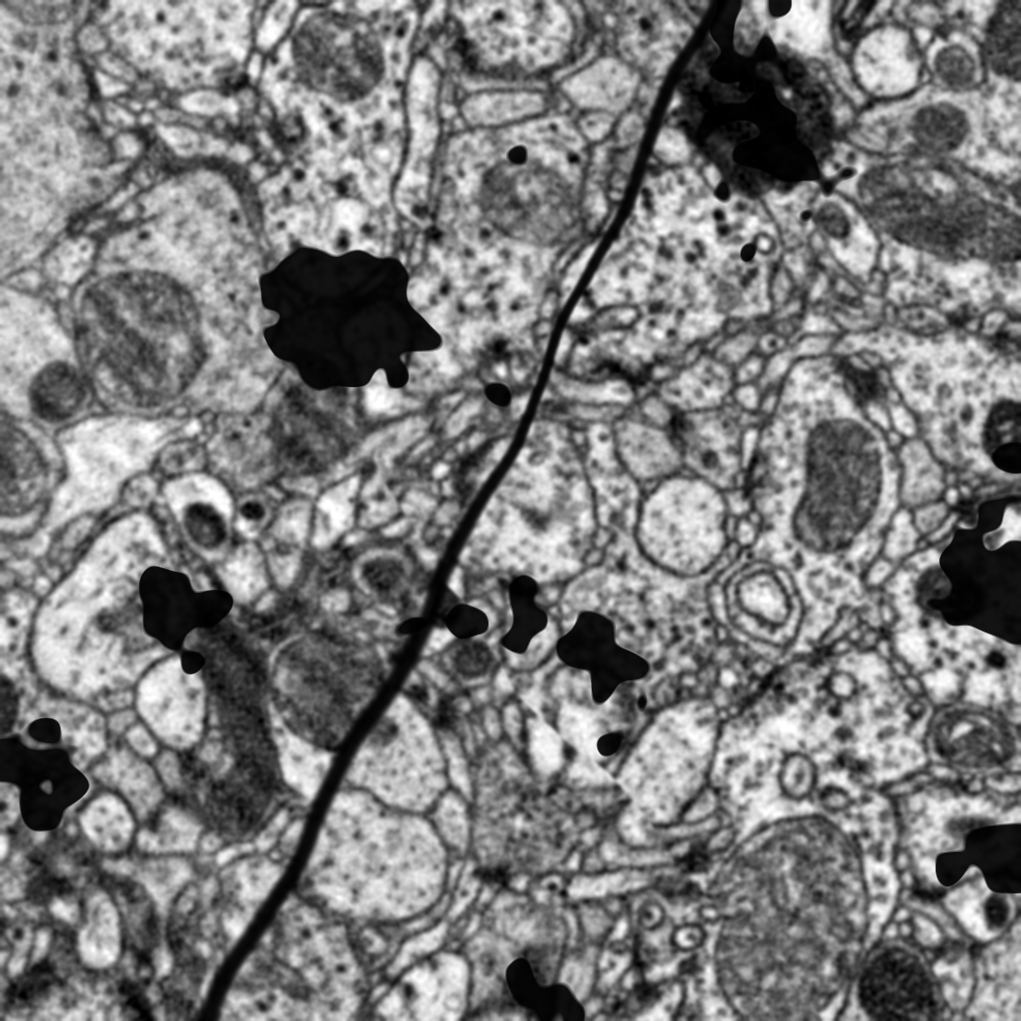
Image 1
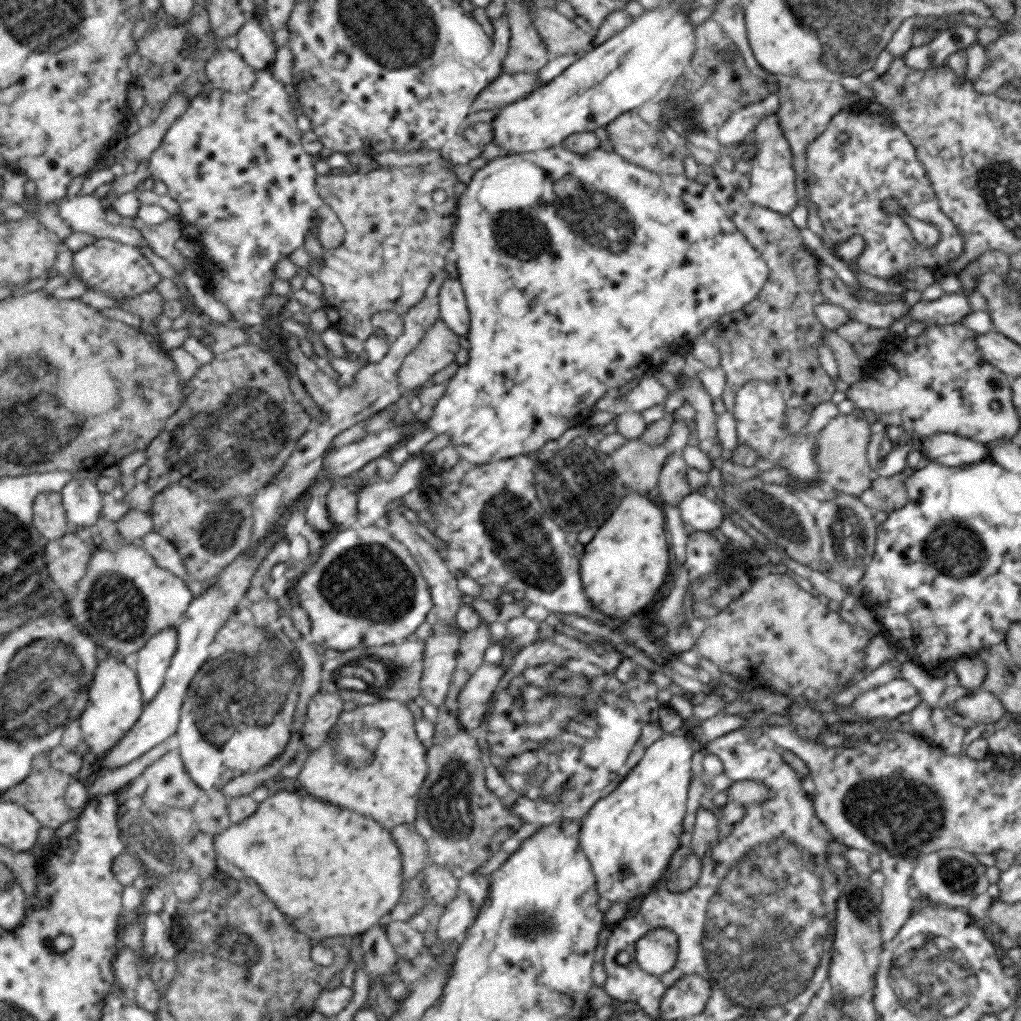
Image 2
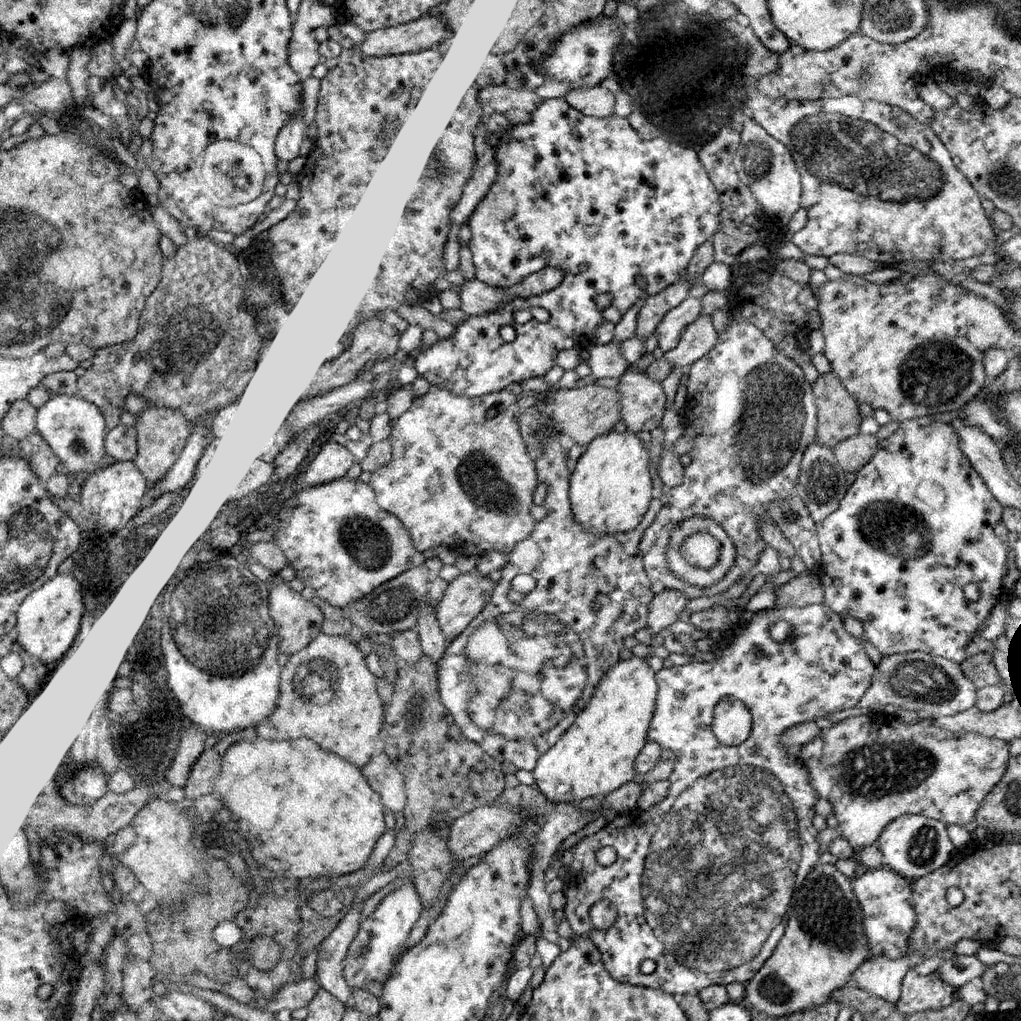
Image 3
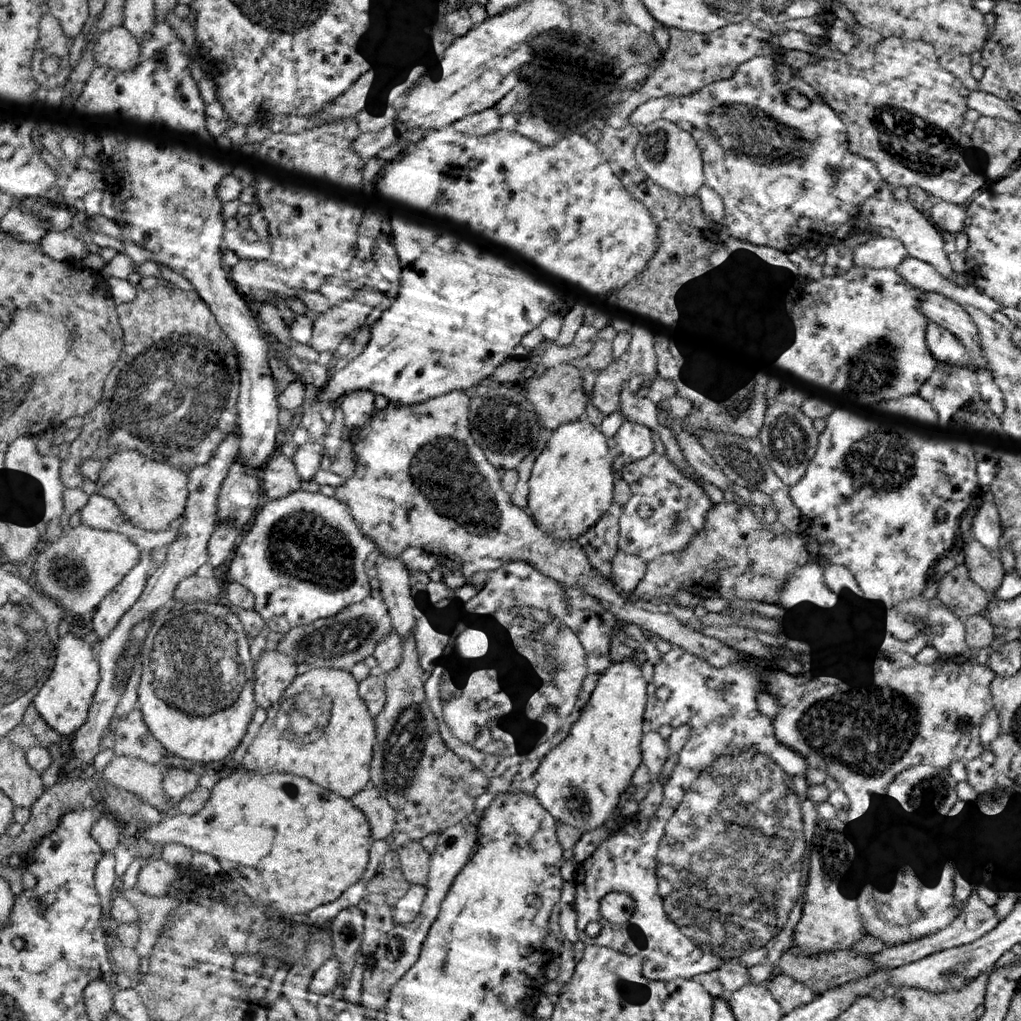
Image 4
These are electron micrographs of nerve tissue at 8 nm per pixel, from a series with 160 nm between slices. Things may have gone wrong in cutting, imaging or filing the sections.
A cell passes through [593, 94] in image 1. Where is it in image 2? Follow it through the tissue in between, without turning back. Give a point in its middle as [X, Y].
[529, 54]

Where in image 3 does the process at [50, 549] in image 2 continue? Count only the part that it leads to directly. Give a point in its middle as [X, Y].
[45, 462]

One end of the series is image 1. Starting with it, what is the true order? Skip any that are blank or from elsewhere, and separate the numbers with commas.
1, 3, 4, 2

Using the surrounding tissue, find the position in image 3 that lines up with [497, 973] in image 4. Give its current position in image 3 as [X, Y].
[486, 966]

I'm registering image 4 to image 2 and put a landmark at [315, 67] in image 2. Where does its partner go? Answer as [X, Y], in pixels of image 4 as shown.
[210, 44]

